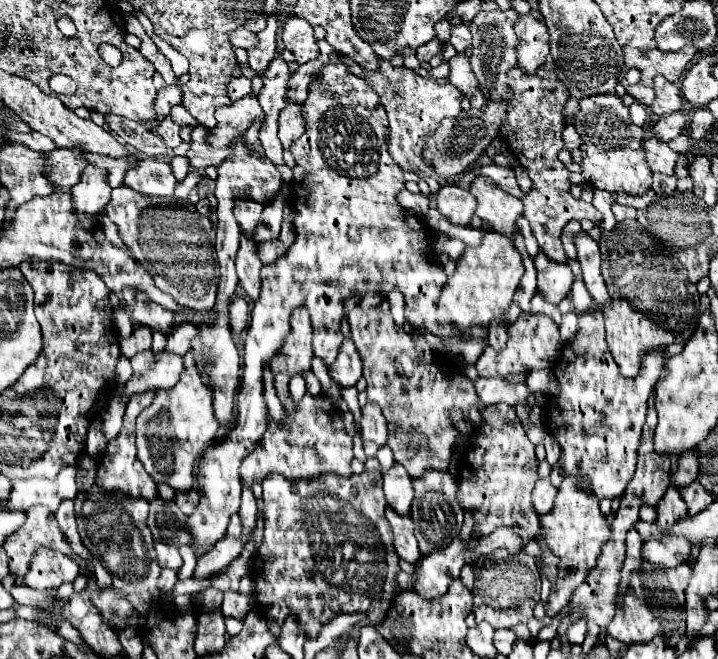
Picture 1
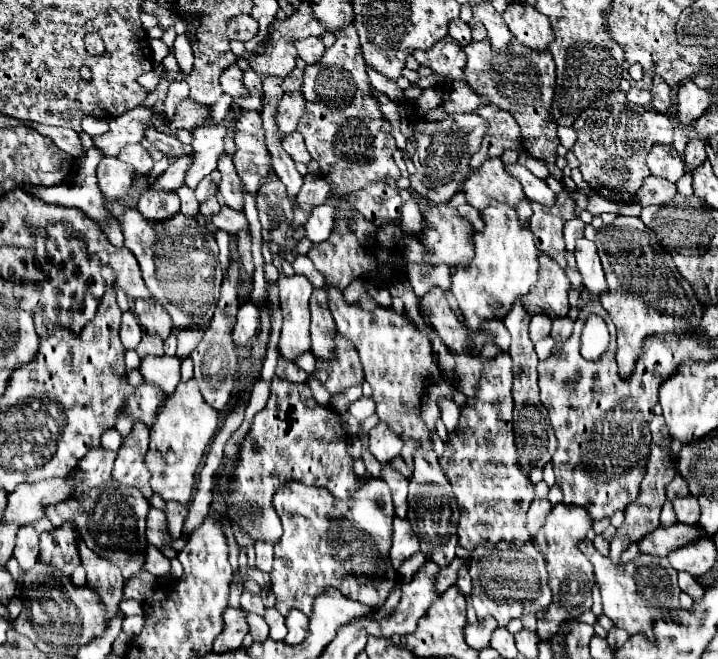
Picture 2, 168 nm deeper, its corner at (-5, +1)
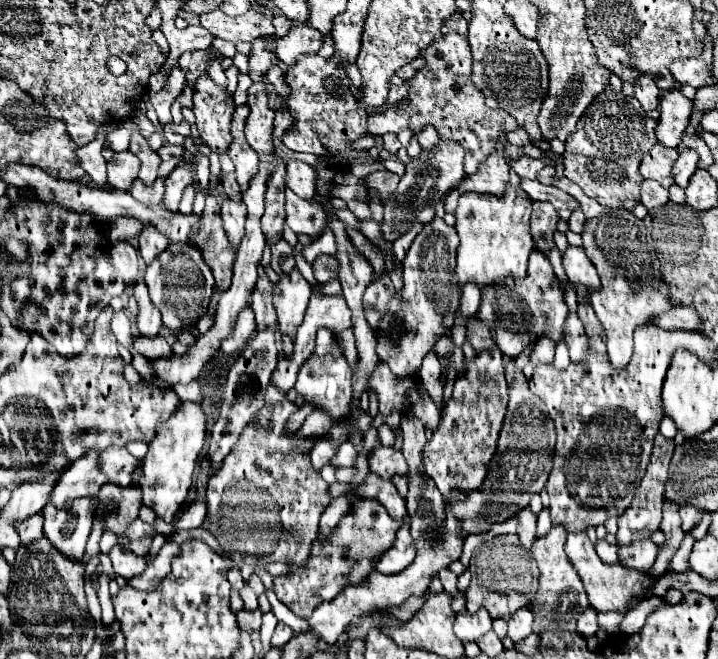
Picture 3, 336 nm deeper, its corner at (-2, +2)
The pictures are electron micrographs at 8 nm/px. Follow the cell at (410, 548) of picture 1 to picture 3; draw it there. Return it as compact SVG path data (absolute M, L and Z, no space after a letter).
M404 522L400 526L400 530L396 532L396 540L394 546L390 550L386 550L382 554L382 558L376 564L376 570L382 574L394 574L394 572L402 572L402 568L406 568L408 564L412 564L416 548L414 548L414 540L410 536L410 526Z

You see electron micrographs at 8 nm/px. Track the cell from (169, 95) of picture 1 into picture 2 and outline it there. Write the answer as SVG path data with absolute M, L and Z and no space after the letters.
M137 107L137 109L129 109L127 113L123 113L121 117L109 119L109 131L103 135L93 137L95 147L99 147L105 155L117 155L125 145L129 143L141 143L141 139L145 137L141 133L141 129L147 125L147 121L151 119L151 109L147 107Z

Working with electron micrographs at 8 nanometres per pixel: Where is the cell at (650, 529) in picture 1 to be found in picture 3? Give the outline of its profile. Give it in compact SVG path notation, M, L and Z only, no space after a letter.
M640 540L638 544L622 546L618 556L620 556L622 566L634 568L638 572L648 572L656 562L658 552L660 552L658 544L654 544L652 540Z

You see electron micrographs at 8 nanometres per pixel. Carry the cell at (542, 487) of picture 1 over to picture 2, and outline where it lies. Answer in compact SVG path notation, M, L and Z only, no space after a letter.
M533 501L533 505L529 507L529 513L527 513L527 529L531 533L531 537L537 533L537 529L541 529L541 525L545 525L545 517L549 515L549 509L551 509L551 503L549 501Z

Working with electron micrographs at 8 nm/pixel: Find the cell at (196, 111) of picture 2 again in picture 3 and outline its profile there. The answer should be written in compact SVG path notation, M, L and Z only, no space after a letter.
M204 76L194 86L194 114L196 128L200 132L202 142L220 154L228 154L230 146L230 118L234 112L232 98L228 98L226 88L218 88L210 76Z

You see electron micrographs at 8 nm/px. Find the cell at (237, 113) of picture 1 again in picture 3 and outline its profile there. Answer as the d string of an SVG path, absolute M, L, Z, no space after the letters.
M186 158L178 168L172 170L172 174L166 178L166 196L164 196L164 206L168 210L178 210L178 202L182 198L182 192L186 186L194 184L194 158Z

